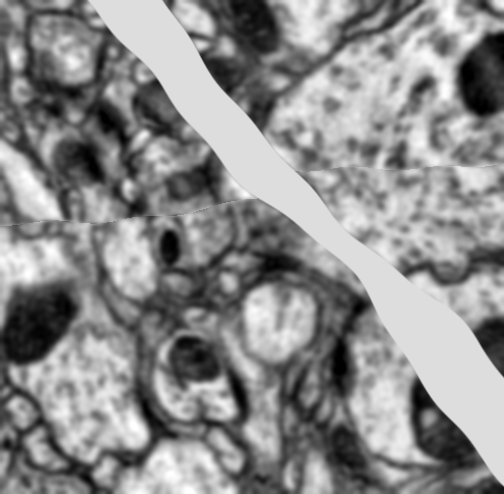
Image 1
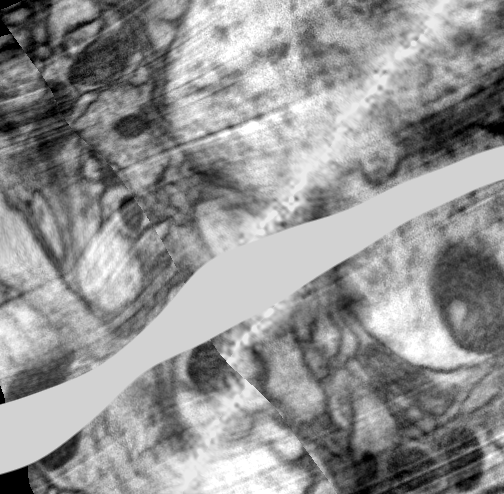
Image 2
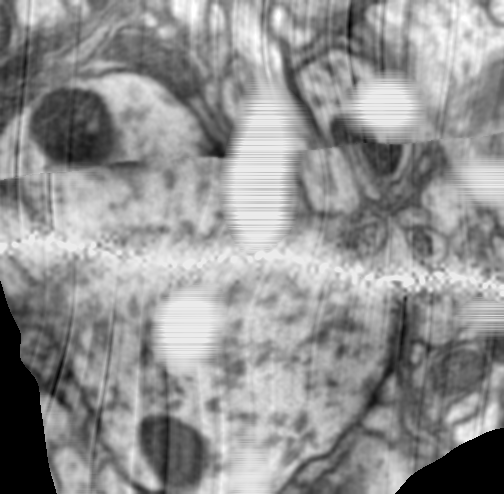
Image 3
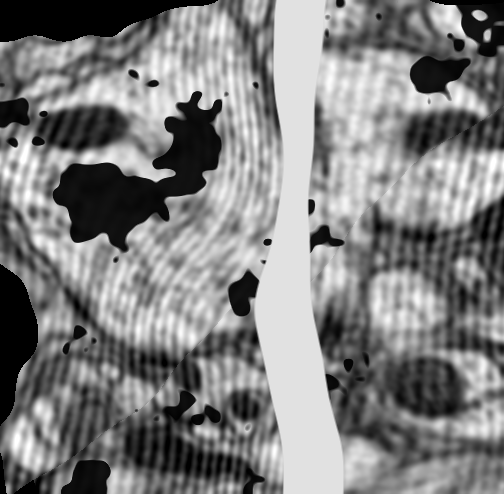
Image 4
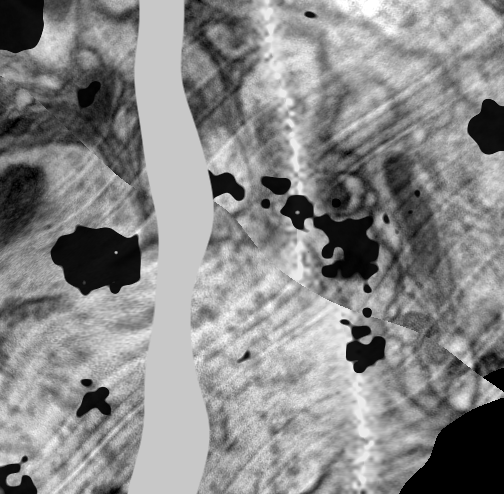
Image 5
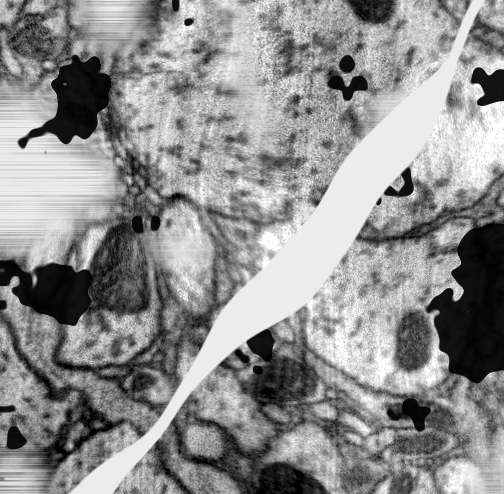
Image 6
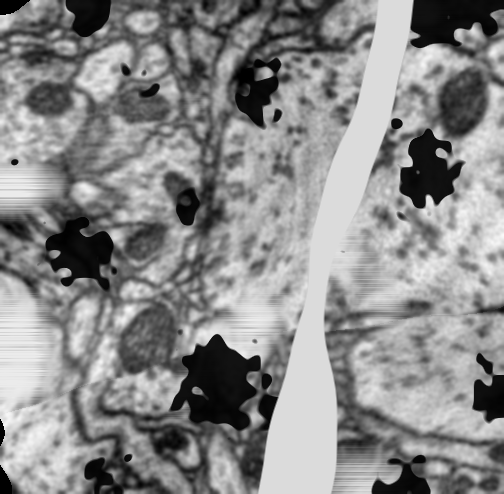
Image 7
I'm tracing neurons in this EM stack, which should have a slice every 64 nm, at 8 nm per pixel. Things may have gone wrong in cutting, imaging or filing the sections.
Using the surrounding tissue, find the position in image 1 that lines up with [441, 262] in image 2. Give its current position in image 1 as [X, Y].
[483, 331]

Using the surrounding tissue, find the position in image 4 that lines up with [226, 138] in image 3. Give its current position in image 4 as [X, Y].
[440, 248]

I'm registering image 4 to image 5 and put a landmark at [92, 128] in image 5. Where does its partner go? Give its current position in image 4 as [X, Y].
[485, 232]

